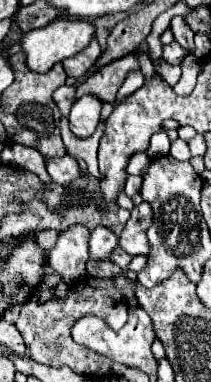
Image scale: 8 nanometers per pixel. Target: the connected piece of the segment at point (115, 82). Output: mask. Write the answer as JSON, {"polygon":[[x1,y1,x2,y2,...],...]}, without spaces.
{"polygon":[[135,54,125,56,125,60,115,60,113,64,107,64,105,68,99,68,85,82,81,82,77,86,77,98,85,96,85,94,93,94,101,102,115,104,117,90,121,88,127,72,133,70,133,68,139,68,139,62,137,62]]}

